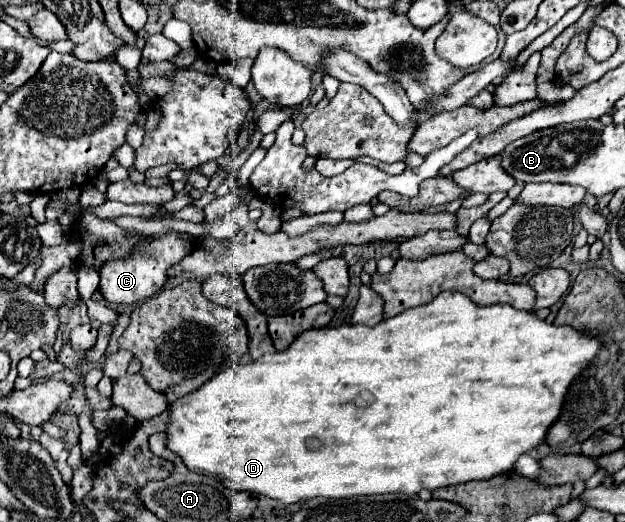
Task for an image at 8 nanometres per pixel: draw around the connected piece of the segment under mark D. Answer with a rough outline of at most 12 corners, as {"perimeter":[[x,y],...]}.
{"perimeter":[[459,292],[175,400],[283,504],[513,470],[599,340]]}

